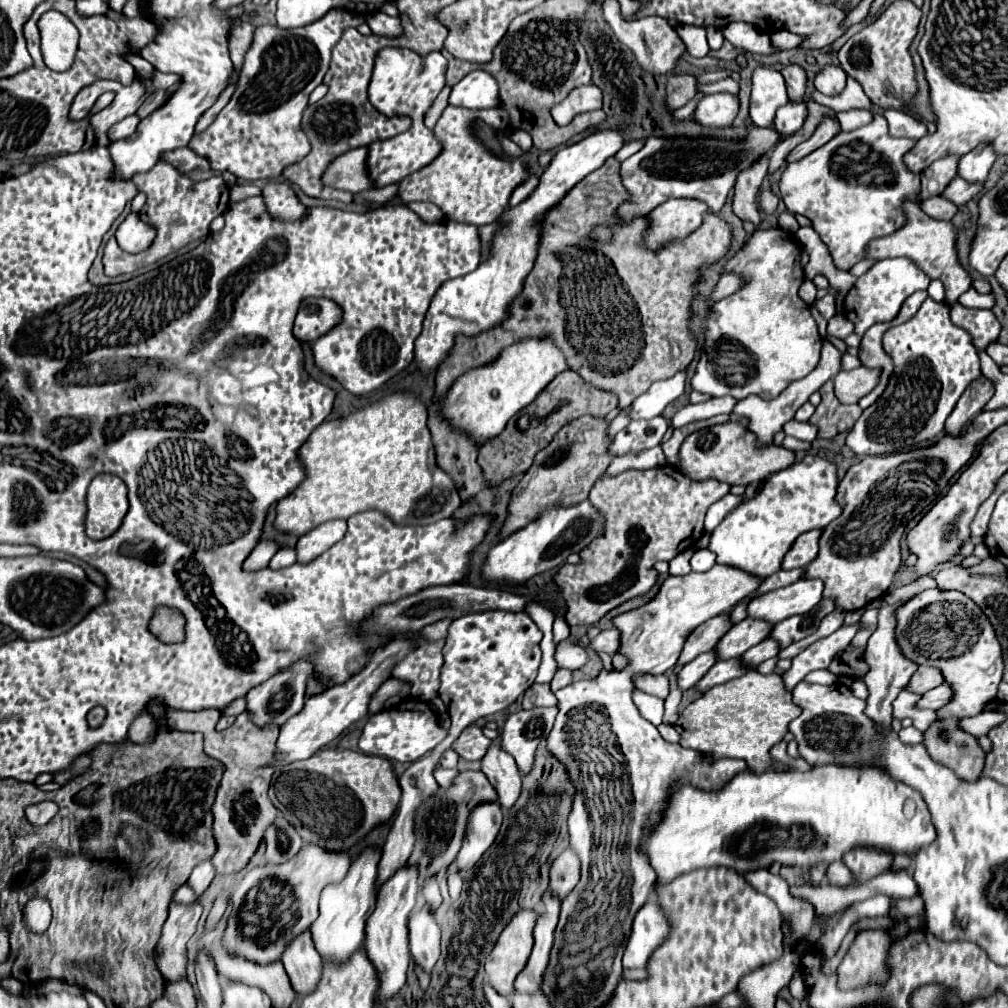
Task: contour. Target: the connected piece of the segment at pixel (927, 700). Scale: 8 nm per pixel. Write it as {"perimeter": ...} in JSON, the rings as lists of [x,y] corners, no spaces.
{"perimeter":[[[943,682],[941,686],[937,686],[937,688],[933,688],[931,692],[923,694],[923,698],[919,700],[919,706],[921,706],[921,708],[939,710],[939,708],[943,708],[945,704],[949,704],[951,698],[953,698],[953,694],[951,694],[951,686],[949,686],[947,682]]]}

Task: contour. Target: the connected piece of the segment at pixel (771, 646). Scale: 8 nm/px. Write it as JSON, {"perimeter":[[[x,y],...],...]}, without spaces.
{"perimeter":[[[767,638],[767,640],[763,640],[761,644],[749,648],[749,650],[743,654],[743,662],[745,662],[747,666],[759,666],[761,662],[765,662],[765,660],[777,656],[779,652],[781,652],[779,642],[773,640],[773,638]]]}

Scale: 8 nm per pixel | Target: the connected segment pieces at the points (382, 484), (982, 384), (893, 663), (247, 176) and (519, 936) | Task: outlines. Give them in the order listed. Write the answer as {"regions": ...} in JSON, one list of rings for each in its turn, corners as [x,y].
{"regions":[[[[393,392],[345,418],[323,422],[301,446],[299,458],[307,468],[307,478],[295,492],[277,502],[275,526],[289,534],[303,536],[321,522],[335,518],[347,520],[349,516],[365,510],[387,512],[395,522],[431,524],[451,516],[461,506],[453,478],[435,462],[435,446],[427,428],[427,408],[413,392]]],[[[979,376],[977,380],[973,380],[967,390],[963,392],[963,396],[959,398],[959,402],[955,404],[955,410],[949,414],[947,424],[945,424],[945,432],[951,436],[957,436],[959,430],[963,430],[963,426],[987,404],[987,400],[993,396],[995,392],[995,384],[993,380]]],[[[901,600],[893,606],[885,604],[879,610],[879,626],[867,642],[867,662],[869,662],[871,672],[865,676],[865,684],[869,688],[865,712],[867,712],[867,716],[871,716],[875,722],[879,722],[885,728],[891,726],[891,702],[899,694],[899,688],[903,688],[903,684],[907,684],[909,678],[913,676],[913,672],[917,670],[917,664],[913,660],[909,660],[907,656],[903,656],[903,652],[897,644],[897,638],[895,638],[895,610],[901,604],[905,604],[905,600]]],[[[331,10],[317,22],[301,26],[301,28],[285,30],[279,26],[259,26],[255,30],[253,44],[245,56],[243,72],[237,80],[237,90],[231,102],[221,110],[221,114],[215,118],[215,122],[205,132],[195,134],[191,138],[189,146],[195,148],[199,156],[207,158],[215,172],[227,170],[235,174],[237,178],[243,178],[249,182],[276,178],[287,166],[301,162],[311,152],[311,144],[301,128],[301,116],[307,106],[307,98],[313,92],[313,88],[321,84],[329,68],[331,48],[337,44],[343,30],[349,26],[359,26],[361,22],[365,22],[365,16],[359,16],[347,10]]],[[[533,910],[517,912],[499,934],[499,940],[485,960],[487,980],[501,996],[513,994],[513,982],[527,964],[533,944],[531,928],[535,926],[535,916]]]]}

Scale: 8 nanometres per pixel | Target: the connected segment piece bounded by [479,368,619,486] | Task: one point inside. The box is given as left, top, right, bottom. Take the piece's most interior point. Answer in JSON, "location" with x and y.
{"location":[567,397]}

